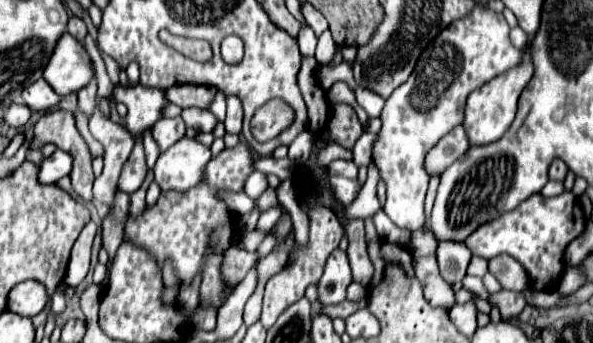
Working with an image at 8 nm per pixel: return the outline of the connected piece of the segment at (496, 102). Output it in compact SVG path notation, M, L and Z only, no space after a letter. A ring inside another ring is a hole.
M524 53L524 59L522 59L522 63L518 67L494 77L492 81L488 81L486 85L482 85L480 89L476 89L476 91L472 91L468 95L466 111L464 111L464 123L462 125L464 125L466 137L470 141L470 147L490 145L492 141L498 141L508 131L508 127L512 125L514 115L516 115L518 95L522 93L522 89L530 81L532 71L534 69L532 69L530 57L528 57L528 53Z

